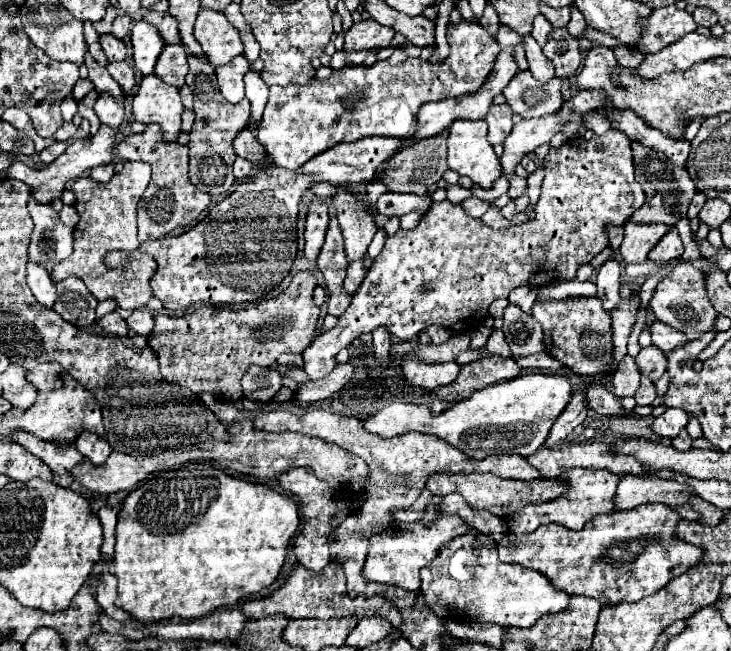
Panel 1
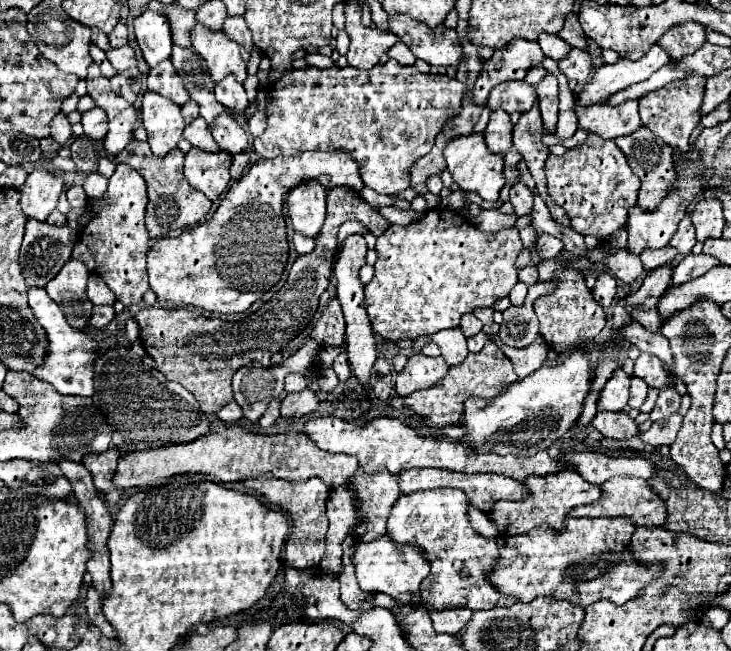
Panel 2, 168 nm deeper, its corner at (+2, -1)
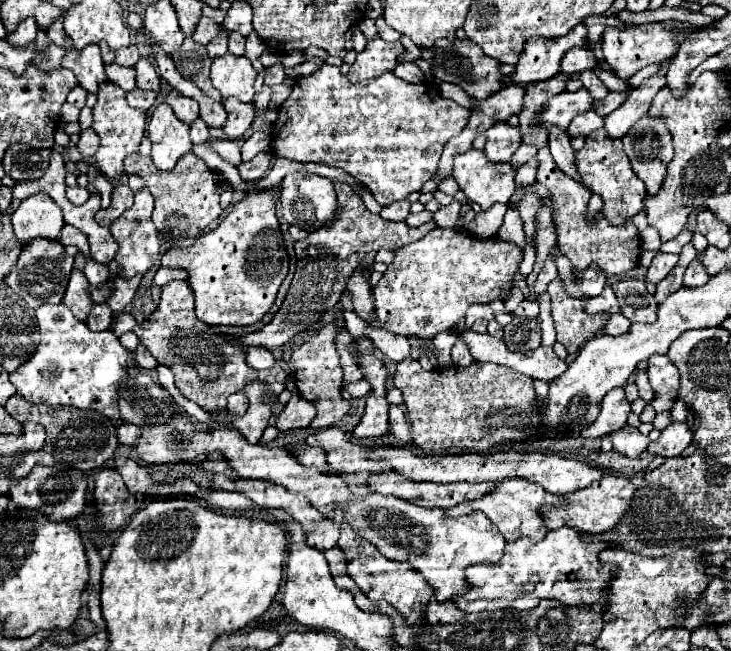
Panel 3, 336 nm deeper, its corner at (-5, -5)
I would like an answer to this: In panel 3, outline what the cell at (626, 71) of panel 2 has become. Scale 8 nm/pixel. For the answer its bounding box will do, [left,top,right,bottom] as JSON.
[542,89,594,127]

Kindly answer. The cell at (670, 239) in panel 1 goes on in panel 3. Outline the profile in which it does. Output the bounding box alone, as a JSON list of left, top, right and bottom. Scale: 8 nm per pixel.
[646,251,678,283]

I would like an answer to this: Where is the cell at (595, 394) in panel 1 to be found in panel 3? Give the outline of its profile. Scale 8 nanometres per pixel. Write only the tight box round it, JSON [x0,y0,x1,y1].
[610,425,650,457]

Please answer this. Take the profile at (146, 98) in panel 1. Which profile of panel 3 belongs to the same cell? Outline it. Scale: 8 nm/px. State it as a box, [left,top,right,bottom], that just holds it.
[148,103,192,169]

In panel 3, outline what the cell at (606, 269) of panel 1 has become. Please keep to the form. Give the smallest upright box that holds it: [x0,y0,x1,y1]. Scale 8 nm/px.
[584,285,620,313]

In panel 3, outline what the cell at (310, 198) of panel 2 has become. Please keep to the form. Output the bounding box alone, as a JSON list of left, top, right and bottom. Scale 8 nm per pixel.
[280,173,338,233]

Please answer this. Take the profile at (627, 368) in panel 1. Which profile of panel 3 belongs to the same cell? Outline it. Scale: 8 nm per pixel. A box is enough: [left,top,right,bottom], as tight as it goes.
[582,387,630,437]

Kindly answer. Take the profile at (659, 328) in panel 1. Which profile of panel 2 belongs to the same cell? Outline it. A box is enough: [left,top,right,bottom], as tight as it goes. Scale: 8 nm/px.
[627,307,659,331]

